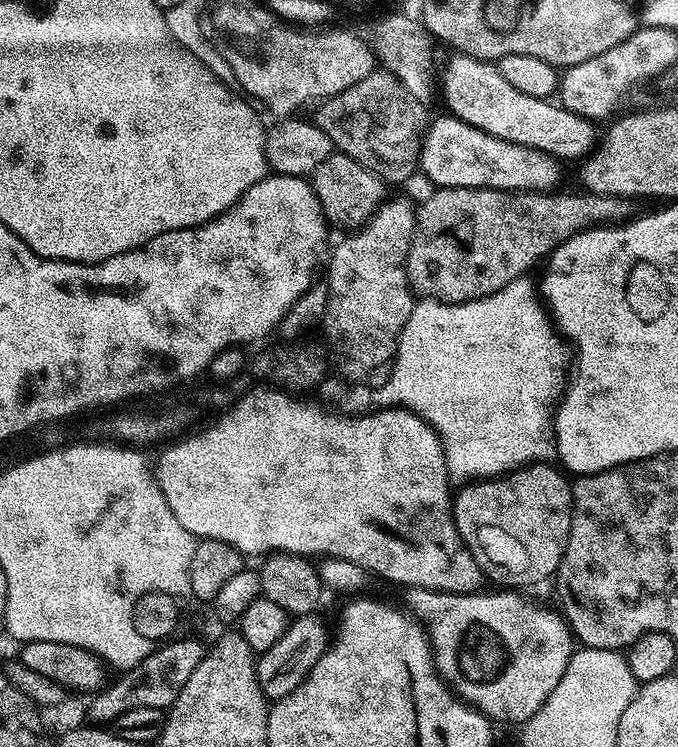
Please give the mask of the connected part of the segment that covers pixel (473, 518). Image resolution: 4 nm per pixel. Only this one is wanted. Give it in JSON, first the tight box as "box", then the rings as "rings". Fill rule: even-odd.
{"box":[452,462,572,586],"rings":[[[548,462],[529,464],[502,476],[465,483],[461,487],[464,489],[455,493],[452,517],[458,526],[458,534],[489,581],[497,580],[500,586],[520,586],[516,584],[536,584],[547,576],[557,575],[570,538],[572,485],[559,467],[552,467],[556,466]]]}

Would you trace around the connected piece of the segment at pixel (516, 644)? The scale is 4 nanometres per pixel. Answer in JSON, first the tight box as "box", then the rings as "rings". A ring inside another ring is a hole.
{"box":[403,588,574,725],"rings":[[[409,588],[403,594],[404,600],[408,603],[407,611],[422,625],[427,637],[428,643],[432,645],[432,661],[436,663],[436,670],[440,673],[440,679],[464,701],[465,704],[476,709],[493,722],[501,720],[504,724],[523,725],[530,719],[534,713],[542,706],[542,702],[546,702],[546,698],[550,698],[550,694],[554,690],[554,686],[558,686],[558,682],[562,678],[562,674],[566,674],[566,666],[570,662],[574,651],[574,637],[571,628],[568,627],[568,621],[564,619],[559,611],[551,612],[548,608],[539,608],[536,604],[531,604],[524,596],[519,596],[516,590],[496,590],[500,592],[487,592],[481,590],[478,592],[463,592],[462,594],[454,594],[453,592],[435,592],[434,590],[426,590],[425,588]]]}

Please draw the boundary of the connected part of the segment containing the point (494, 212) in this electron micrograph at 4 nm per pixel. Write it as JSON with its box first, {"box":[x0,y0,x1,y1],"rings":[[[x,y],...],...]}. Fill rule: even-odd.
{"box":[406,188,633,304],"rings":[[[436,188],[432,190],[432,193],[421,204],[418,204],[418,207],[415,209],[416,225],[414,226],[414,234],[412,235],[406,261],[408,285],[412,288],[413,293],[417,297],[436,300],[440,304],[465,304],[471,300],[486,298],[490,294],[502,290],[502,286],[506,286],[510,282],[519,280],[525,274],[528,274],[532,264],[538,263],[540,259],[541,263],[545,258],[551,256],[552,251],[559,244],[574,238],[574,234],[584,232],[588,228],[602,228],[613,224],[623,224],[633,219],[633,201],[627,196],[603,196],[602,194],[594,194],[587,190],[581,191],[581,196],[576,192],[559,192],[557,191],[555,194],[552,192],[503,192],[493,188]]]}

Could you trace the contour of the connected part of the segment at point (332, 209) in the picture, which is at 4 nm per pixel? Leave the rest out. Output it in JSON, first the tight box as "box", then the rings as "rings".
{"box":[310,151,386,230],"rings":[[[333,151],[326,162],[316,168],[310,177],[310,183],[324,211],[324,219],[329,225],[336,227],[337,224],[340,228],[348,228],[344,230],[364,227],[386,199],[386,185],[379,176],[354,162],[354,158],[337,151]]]}

